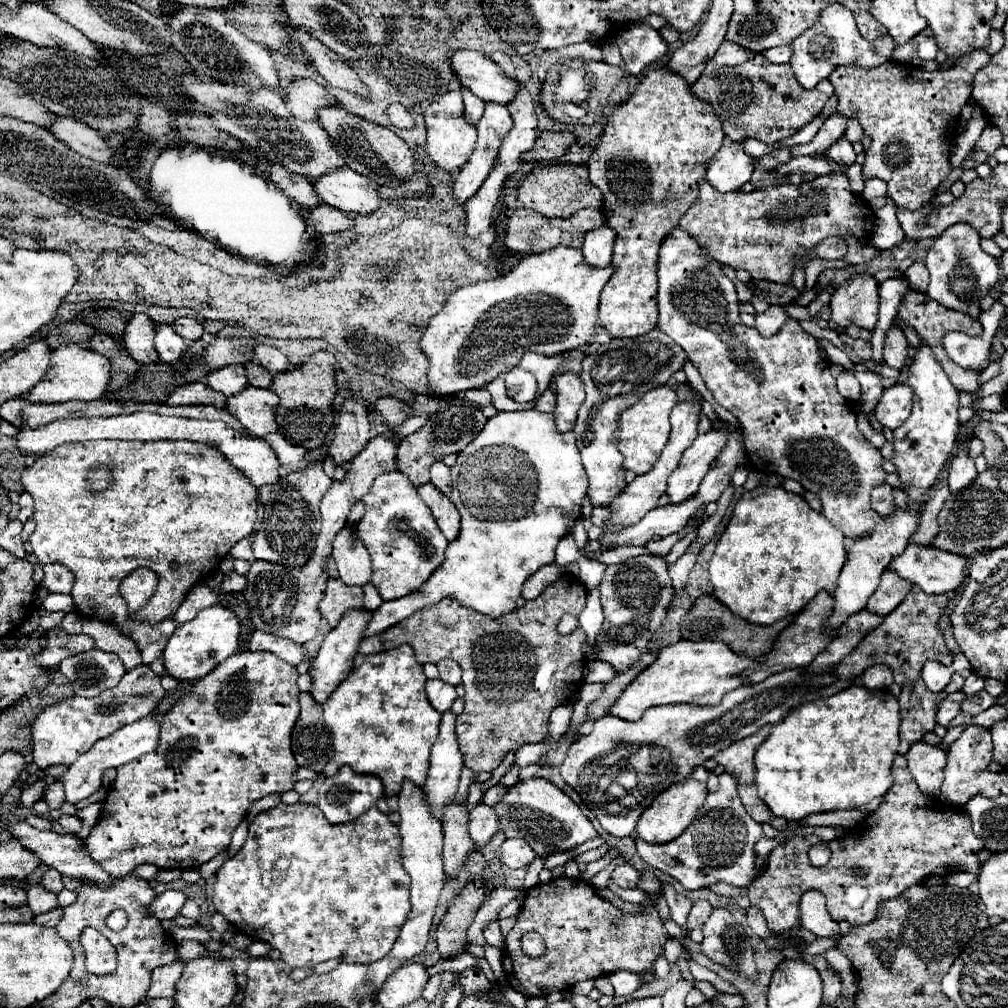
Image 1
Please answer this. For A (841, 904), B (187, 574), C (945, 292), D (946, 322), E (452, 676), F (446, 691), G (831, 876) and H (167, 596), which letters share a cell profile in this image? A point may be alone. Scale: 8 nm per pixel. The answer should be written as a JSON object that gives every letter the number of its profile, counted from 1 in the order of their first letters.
{"A":1,"B":2,"C":3,"D":4,"E":5,"F":6,"G":1,"H":2}

